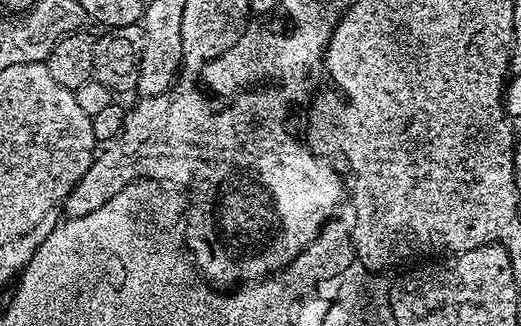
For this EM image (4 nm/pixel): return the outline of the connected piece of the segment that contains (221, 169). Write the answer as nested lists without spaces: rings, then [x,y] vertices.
[[[179,81],[175,83],[171,90],[165,93],[148,99],[140,98],[138,100],[139,104],[126,112],[123,128],[120,129],[119,135],[111,142],[108,142],[96,154],[95,158],[91,160],[85,177],[81,177],[78,185],[67,194],[66,199],[61,204],[61,211],[68,219],[85,217],[87,213],[93,213],[97,209],[101,209],[101,205],[105,205],[105,201],[109,201],[109,197],[121,193],[121,189],[125,189],[125,185],[134,183],[136,179],[155,179],[158,183],[178,185],[189,192],[189,198],[185,203],[185,218],[181,223],[181,239],[185,244],[186,254],[189,256],[195,270],[212,288],[234,289],[240,285],[257,283],[259,280],[266,279],[267,276],[283,270],[284,267],[288,267],[315,240],[328,220],[334,216],[331,214],[334,213],[335,206],[339,203],[339,175],[335,172],[334,165],[325,156],[314,155],[305,144],[298,143],[287,132],[287,111],[283,108],[282,101],[273,92],[259,91],[260,89],[244,89],[228,102],[232,102],[228,107],[223,107],[220,111],[214,111],[211,108],[210,101],[206,99],[208,96],[198,86],[196,87],[191,83]]]

